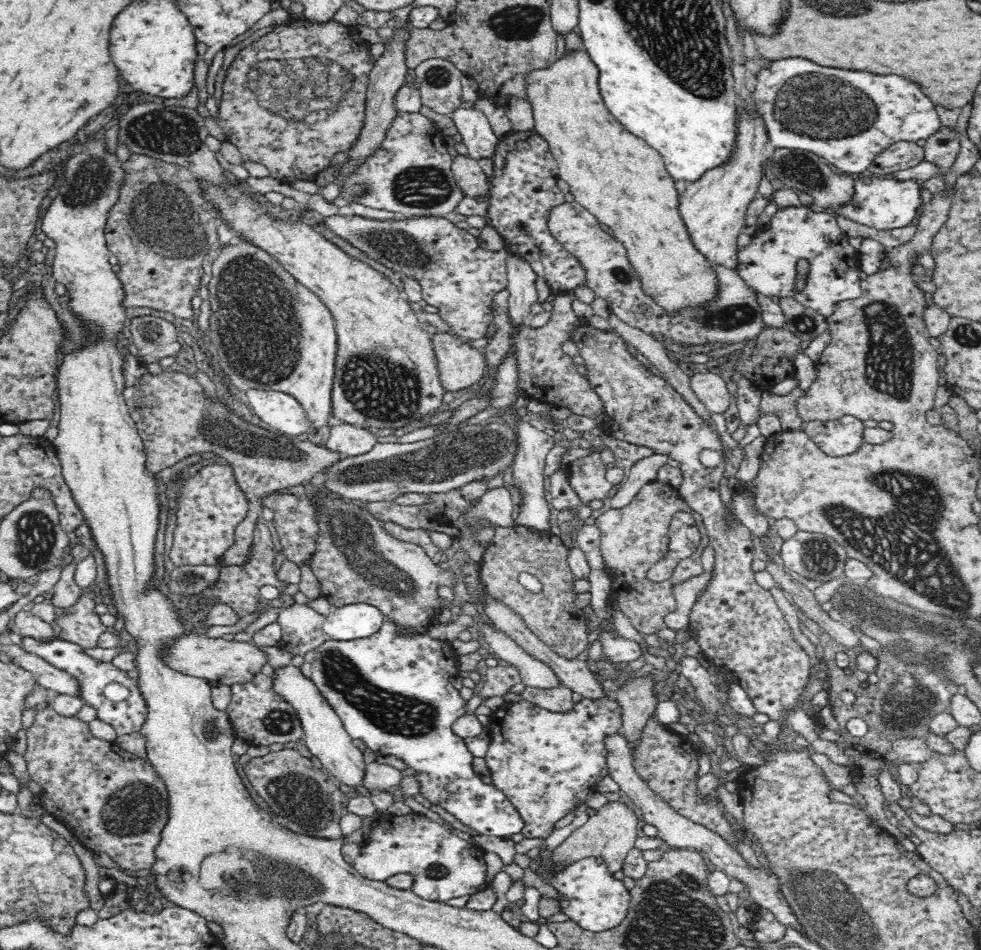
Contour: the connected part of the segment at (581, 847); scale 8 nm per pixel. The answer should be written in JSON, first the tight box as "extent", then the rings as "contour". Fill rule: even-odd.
{"extent":[549,801,638,874],"contour":[[[608,801],[597,813],[573,831],[564,841],[557,846],[549,858],[552,871],[559,871],[571,862],[594,857],[606,863],[607,869],[614,874],[622,870],[627,854],[634,848],[634,842],[638,839],[638,818],[634,810],[623,801]]]}

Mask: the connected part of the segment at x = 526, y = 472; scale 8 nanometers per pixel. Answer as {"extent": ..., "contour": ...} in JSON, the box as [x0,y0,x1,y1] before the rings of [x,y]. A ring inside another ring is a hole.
{"extent":[510,416,556,533],"contour":[[[519,416],[517,418],[516,429],[516,456],[513,464],[510,466],[512,478],[514,478],[514,487],[520,493],[520,504],[518,505],[517,516],[514,519],[516,525],[525,526],[530,530],[539,530],[545,533],[550,531],[551,519],[550,508],[544,497],[547,488],[544,486],[544,461],[548,452],[554,448],[556,441],[546,433],[540,433],[531,424],[528,424]]]}

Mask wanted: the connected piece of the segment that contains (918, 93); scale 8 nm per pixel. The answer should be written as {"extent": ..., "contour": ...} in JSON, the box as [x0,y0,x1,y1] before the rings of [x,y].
{"extent":[753,58,942,175],"contour":[[[781,58],[770,61],[756,75],[753,104],[764,121],[769,141],[775,148],[814,152],[844,174],[858,175],[874,158],[898,141],[916,142],[937,133],[942,126],[935,104],[914,82],[896,74],[872,74],[862,70],[838,70],[818,66],[806,58]]]}

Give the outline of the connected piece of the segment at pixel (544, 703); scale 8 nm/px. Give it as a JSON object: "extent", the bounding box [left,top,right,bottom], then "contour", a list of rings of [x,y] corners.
{"extent":[520,684,575,714],"contour":[[[562,684],[556,688],[536,688],[520,686],[522,699],[546,711],[567,714],[575,708],[572,691]]]}

